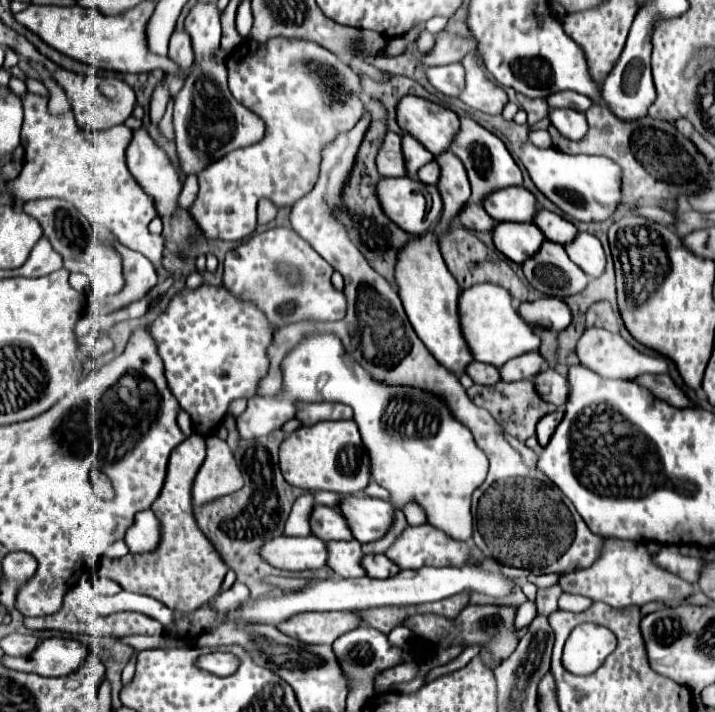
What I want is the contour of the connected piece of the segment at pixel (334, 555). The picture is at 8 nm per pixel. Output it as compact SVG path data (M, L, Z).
M327 541L327 565L341 577L363 577L365 571L361 567L361 543L351 541Z

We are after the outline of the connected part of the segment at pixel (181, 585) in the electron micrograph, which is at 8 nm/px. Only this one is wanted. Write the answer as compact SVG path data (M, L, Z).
M193 433L179 447L173 449L165 487L159 499L151 507L163 525L159 547L149 555L125 555L121 559L103 557L99 567L101 577L119 583L125 591L149 595L167 605L169 609L179 611L181 615L193 613L199 605L211 601L219 593L221 583L229 570L223 557L219 557L217 549L197 527L197 521L193 517L191 481L195 479L195 473L199 471L203 459L205 459L205 437L199 437L199 433Z

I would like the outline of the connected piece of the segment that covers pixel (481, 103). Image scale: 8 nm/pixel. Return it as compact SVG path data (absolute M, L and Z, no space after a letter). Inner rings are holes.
M467 55L463 59L463 67L467 71L467 85L459 99L481 113L501 115L503 107L507 105L507 93L503 91L503 87L487 79L485 71L479 65L479 57Z

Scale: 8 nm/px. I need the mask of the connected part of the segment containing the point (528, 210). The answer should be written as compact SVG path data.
M525 187L499 189L499 193L491 193L491 197L483 199L483 209L495 221L531 223L537 207L537 199Z

